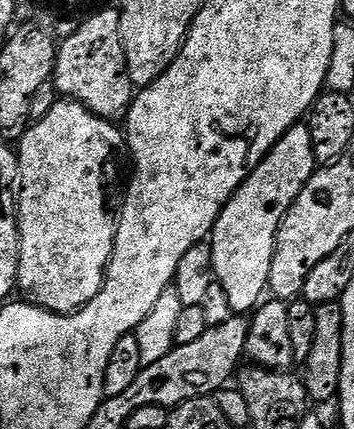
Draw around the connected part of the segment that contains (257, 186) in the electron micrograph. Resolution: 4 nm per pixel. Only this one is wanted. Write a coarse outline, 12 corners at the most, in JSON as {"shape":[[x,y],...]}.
{"shape":[[294,125],[210,235],[233,312],[265,297],[278,228],[317,169]]}

